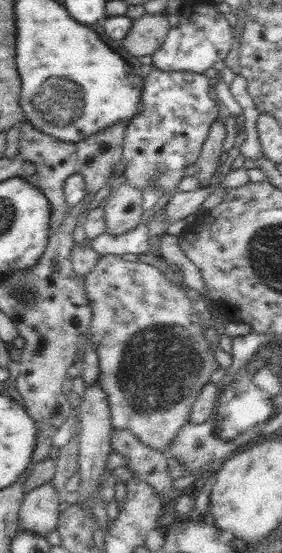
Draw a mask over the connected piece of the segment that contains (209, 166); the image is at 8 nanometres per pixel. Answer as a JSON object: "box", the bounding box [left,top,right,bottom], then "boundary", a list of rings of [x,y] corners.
{"box":[195,119,226,187],"boundary":[[[216,119],[214,124],[211,124],[198,161],[195,163],[199,167],[199,172],[195,177],[199,182],[202,182],[200,187],[210,182],[217,175],[216,171],[222,161],[222,144],[224,144],[224,138],[226,138],[224,123]]]}

